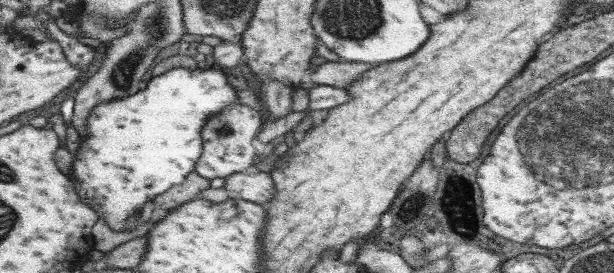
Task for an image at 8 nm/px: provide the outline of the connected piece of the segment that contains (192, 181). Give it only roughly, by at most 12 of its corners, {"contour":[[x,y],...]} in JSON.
{"contour":[[191,172],[154,201],[168,210],[200,198],[210,180]]}

